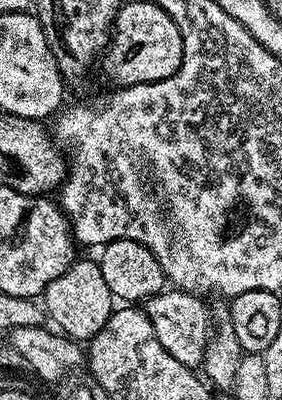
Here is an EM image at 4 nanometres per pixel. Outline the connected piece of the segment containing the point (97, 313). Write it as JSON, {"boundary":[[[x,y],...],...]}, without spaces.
{"boundary":[[[74,260],[73,264],[45,288],[43,308],[50,322],[54,321],[56,328],[67,337],[72,337],[78,343],[88,343],[99,331],[103,331],[103,323],[112,315],[115,308],[115,298],[112,291],[103,280],[103,271],[96,260]]]}

